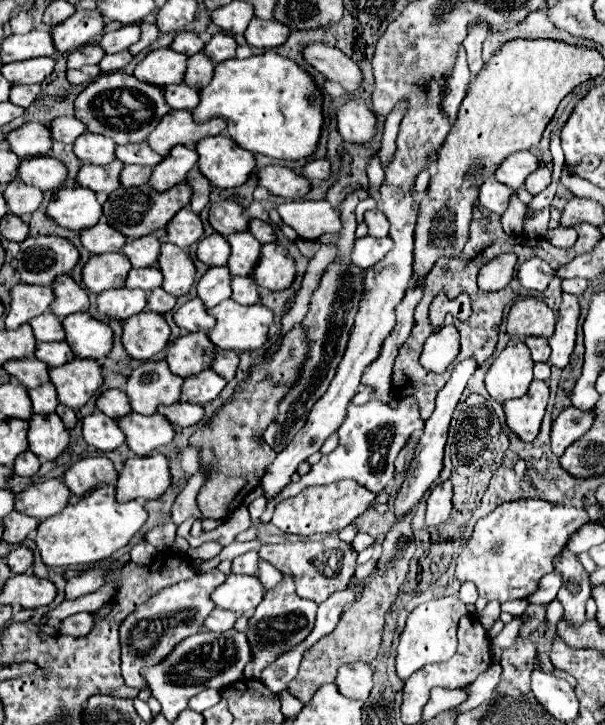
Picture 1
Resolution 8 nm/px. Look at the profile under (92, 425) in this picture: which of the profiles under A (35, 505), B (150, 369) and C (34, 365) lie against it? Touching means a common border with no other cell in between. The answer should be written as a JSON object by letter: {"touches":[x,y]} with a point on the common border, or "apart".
{"A":"apart","B":"apart","C":"apart"}

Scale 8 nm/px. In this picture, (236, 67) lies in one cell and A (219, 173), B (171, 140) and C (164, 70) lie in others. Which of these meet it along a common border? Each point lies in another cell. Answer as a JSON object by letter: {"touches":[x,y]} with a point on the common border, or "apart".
{"A":{"touches":[239,144]},"B":{"touches":[210,119]},"C":"apart"}

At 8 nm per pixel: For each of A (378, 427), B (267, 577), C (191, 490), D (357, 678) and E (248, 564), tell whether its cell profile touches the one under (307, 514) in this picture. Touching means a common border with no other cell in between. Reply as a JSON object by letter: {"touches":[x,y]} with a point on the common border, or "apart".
{"A":{"touches":[320,485]},"B":"apart","C":"apart","D":"apart","E":"apart"}

